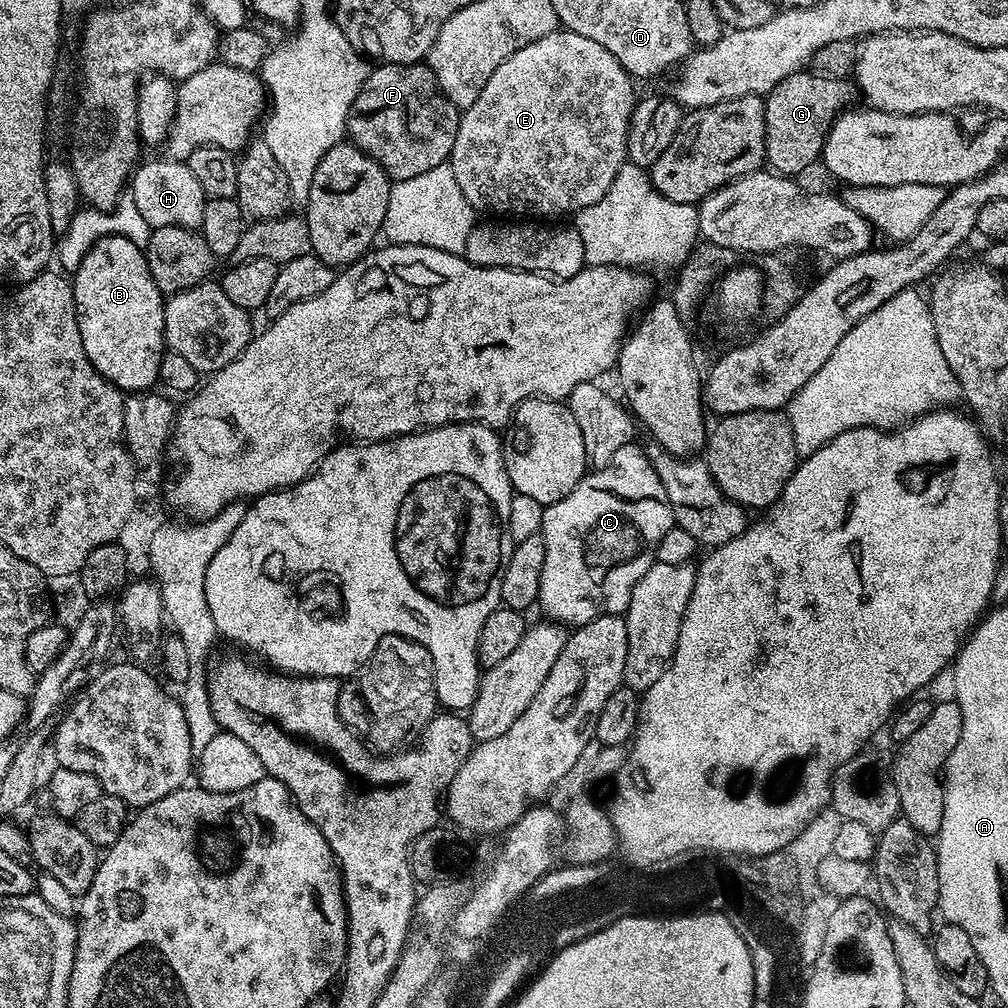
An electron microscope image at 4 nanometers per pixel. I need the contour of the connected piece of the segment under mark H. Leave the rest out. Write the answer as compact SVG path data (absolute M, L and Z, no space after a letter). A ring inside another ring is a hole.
M171 158L163 159L148 161L145 159L130 177L130 194L142 218L146 218L148 227L151 229L162 226L199 229L206 197L202 186L198 186L198 178L190 174L187 163Z

